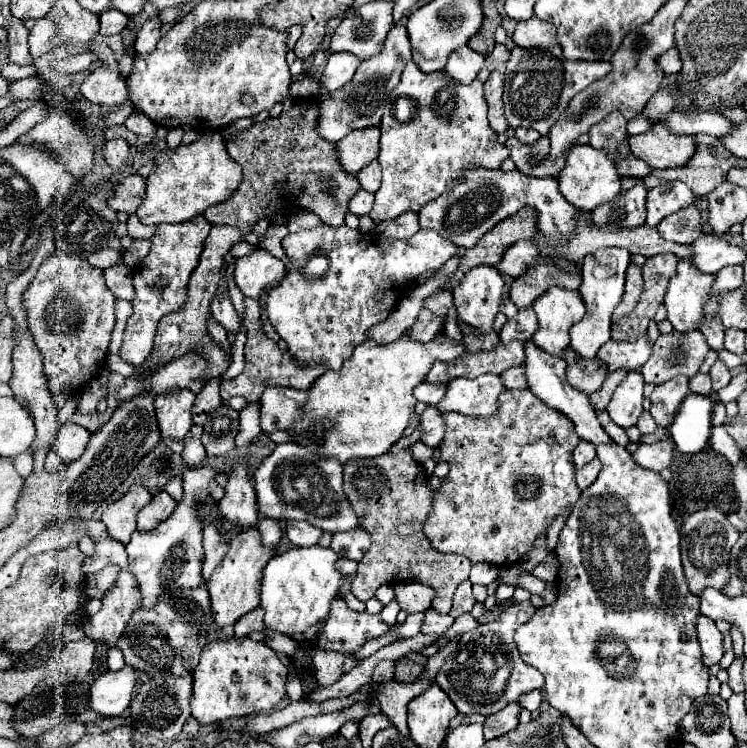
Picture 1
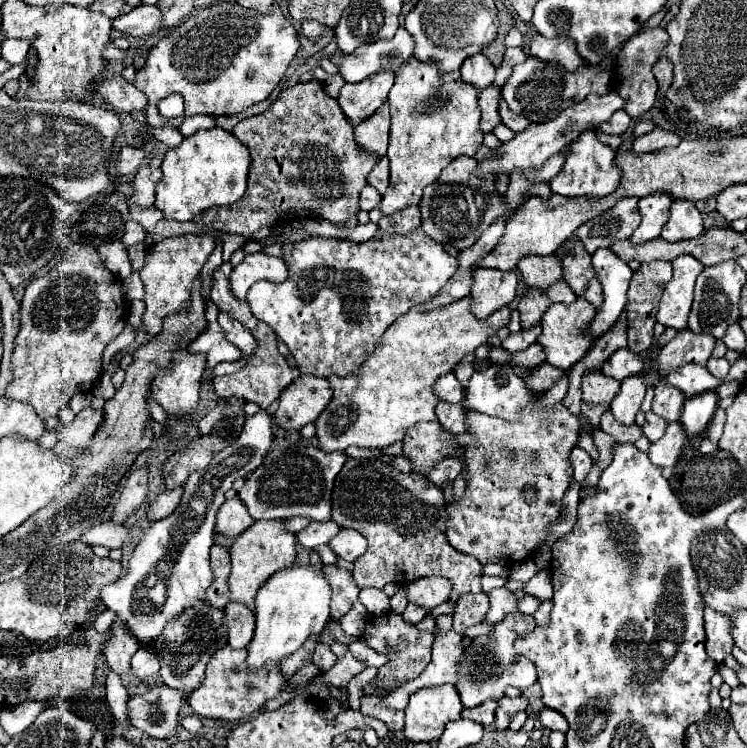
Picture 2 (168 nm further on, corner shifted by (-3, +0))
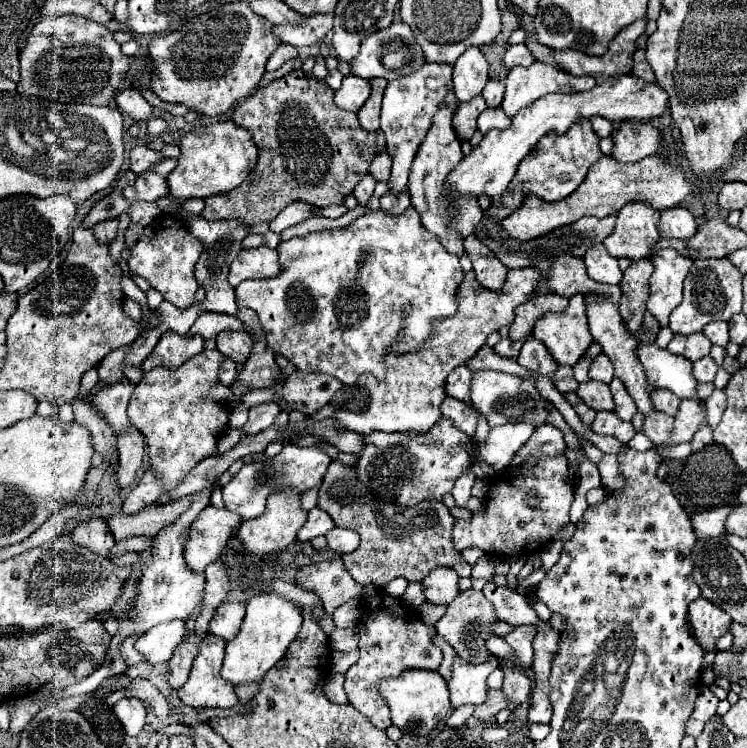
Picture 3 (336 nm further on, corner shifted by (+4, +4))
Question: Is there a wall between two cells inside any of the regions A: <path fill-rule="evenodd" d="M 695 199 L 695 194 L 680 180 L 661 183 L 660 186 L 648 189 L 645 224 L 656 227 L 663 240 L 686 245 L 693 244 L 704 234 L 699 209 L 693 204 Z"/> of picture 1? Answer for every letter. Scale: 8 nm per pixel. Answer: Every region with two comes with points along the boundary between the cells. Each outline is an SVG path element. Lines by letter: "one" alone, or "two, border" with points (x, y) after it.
A: two, border (692, 204), (681, 207), (669, 214), (656, 228)

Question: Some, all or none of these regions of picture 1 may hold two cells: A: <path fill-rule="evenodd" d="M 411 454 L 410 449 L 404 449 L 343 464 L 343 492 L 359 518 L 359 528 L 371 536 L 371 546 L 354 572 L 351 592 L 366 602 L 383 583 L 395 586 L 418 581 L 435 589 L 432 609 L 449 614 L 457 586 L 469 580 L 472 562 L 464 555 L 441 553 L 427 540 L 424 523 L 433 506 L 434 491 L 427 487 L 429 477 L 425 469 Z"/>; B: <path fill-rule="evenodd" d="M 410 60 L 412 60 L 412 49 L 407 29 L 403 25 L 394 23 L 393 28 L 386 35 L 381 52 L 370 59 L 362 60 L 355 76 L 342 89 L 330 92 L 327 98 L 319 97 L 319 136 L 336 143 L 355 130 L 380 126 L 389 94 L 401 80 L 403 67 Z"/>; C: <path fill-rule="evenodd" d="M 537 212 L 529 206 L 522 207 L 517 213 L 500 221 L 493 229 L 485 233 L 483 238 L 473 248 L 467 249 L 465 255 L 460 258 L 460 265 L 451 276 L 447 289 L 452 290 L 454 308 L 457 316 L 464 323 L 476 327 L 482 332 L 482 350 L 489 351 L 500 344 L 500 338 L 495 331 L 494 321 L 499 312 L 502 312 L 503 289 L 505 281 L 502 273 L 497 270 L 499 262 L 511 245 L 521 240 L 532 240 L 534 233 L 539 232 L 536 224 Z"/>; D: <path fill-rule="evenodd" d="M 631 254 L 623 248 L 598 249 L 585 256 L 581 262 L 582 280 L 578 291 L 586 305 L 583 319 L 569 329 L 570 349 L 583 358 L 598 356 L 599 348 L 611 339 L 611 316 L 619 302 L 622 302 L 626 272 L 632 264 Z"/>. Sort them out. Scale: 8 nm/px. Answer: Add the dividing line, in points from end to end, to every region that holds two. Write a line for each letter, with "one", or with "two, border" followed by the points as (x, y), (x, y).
A: one
B: one
C: two, border (496, 268), (492, 265), (475, 266), (451, 289)
D: one

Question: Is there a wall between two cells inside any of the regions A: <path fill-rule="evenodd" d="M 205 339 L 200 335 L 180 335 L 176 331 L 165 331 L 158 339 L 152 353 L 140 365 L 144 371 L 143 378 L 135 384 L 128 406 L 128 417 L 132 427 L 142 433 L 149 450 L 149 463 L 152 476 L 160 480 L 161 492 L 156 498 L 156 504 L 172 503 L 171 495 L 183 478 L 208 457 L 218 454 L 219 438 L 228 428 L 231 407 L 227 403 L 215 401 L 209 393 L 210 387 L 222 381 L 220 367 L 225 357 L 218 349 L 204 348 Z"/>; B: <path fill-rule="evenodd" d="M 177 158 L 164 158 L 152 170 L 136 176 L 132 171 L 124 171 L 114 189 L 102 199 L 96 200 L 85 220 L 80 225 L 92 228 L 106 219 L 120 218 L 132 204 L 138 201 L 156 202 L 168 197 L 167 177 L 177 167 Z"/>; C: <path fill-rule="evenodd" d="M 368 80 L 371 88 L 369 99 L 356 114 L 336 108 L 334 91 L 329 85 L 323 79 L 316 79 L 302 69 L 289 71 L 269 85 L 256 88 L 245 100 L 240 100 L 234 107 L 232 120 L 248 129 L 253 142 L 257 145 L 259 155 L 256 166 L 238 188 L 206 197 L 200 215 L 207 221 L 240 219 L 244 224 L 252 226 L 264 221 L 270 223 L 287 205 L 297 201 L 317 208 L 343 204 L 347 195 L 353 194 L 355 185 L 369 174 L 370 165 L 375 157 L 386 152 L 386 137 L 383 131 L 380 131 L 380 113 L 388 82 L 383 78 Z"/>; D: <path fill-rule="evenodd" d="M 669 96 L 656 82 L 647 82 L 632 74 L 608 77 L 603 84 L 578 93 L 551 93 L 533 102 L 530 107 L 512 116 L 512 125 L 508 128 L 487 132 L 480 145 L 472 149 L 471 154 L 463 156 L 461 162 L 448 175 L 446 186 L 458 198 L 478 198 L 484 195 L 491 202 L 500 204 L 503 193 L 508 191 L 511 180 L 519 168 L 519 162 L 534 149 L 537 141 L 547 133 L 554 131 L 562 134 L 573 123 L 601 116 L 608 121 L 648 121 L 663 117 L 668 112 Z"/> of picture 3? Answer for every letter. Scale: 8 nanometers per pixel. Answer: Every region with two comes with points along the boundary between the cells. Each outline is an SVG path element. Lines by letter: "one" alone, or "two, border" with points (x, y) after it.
A: two, border (203, 347), (201, 352), (191, 356), (174, 368), (159, 365), (144, 372)
B: two, border (136, 176), (134, 182), (122, 192), (130, 205)
C: two, border (356, 114), (357, 121), (366, 130), (379, 130)
D: one

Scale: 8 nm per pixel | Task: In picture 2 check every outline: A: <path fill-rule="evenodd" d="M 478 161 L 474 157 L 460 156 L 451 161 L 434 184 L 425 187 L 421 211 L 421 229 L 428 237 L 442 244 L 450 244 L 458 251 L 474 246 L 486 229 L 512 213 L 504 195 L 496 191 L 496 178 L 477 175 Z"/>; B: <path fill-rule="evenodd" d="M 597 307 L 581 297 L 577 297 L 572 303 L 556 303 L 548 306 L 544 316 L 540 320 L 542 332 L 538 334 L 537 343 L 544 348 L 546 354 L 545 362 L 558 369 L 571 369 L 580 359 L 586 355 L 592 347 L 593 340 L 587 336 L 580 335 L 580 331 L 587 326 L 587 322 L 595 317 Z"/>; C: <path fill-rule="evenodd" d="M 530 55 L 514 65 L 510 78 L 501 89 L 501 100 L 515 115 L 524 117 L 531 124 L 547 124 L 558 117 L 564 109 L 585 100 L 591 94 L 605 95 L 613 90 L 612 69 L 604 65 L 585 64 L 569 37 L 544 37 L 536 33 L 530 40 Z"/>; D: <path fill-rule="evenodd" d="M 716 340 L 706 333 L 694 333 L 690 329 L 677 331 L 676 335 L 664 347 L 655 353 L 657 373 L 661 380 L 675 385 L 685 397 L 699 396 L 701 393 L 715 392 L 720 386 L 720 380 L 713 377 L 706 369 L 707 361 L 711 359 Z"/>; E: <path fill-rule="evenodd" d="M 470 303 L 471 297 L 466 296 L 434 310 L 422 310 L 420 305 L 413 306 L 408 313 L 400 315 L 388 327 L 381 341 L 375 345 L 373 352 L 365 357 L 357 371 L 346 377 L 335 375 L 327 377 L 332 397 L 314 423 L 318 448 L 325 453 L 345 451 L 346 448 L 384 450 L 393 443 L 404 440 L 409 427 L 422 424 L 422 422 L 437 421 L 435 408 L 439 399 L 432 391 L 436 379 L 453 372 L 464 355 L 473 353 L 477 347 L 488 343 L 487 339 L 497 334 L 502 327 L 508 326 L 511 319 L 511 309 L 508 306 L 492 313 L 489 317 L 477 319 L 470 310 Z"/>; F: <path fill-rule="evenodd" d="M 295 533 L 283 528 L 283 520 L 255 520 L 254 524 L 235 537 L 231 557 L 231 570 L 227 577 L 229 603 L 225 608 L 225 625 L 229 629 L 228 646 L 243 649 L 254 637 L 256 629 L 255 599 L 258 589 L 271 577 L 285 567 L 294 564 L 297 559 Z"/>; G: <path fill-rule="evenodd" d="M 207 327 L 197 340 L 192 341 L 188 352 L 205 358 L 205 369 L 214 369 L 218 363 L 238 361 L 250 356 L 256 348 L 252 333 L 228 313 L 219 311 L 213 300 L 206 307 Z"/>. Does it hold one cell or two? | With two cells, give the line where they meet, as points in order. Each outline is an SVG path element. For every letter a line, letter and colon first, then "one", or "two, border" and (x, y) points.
A: one
B: one
C: two, border (530, 55), (537, 56), (545, 61), (556, 62), (569, 71), (573, 71), (584, 64)
D: two, border (705, 367), (699, 364), (688, 363), (673, 371), (657, 370)
E: one
F: two, border (229, 602), (243, 603), (254, 612)
G: two, border (219, 311), (216, 320), (221, 330), (243, 355)

